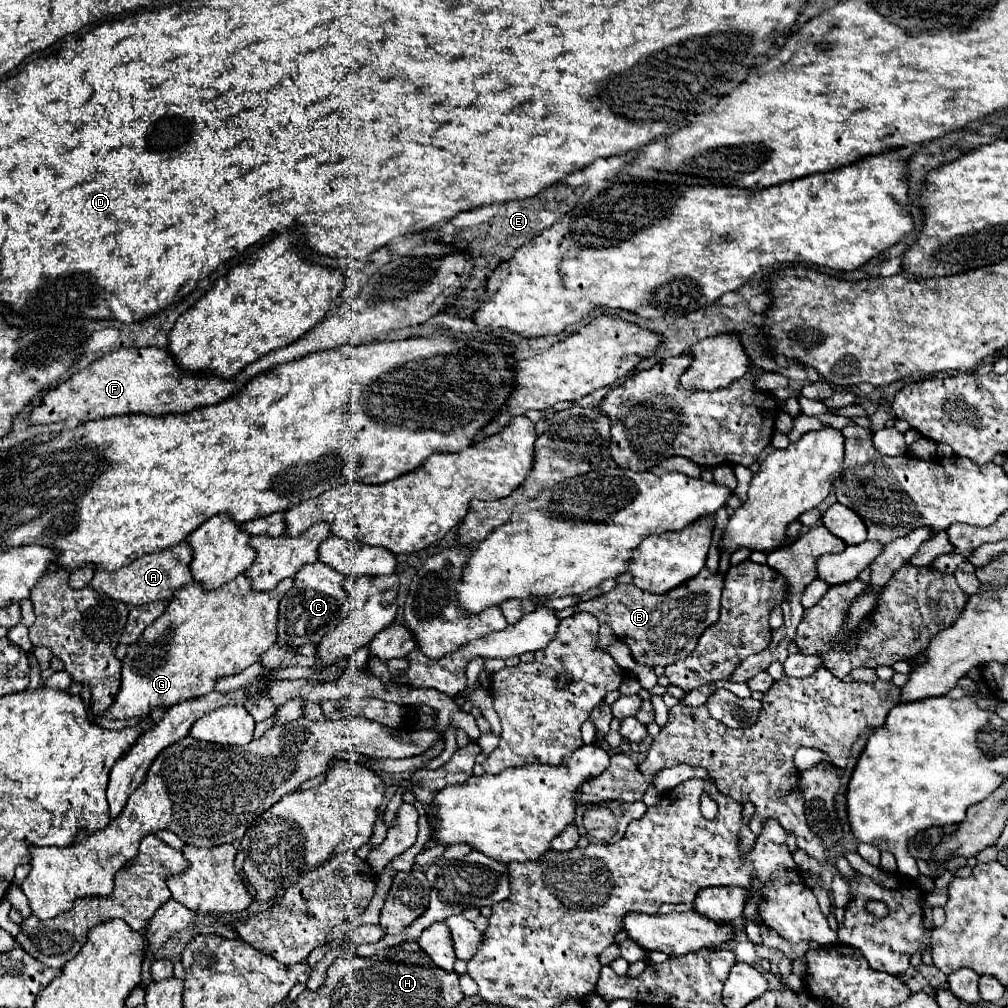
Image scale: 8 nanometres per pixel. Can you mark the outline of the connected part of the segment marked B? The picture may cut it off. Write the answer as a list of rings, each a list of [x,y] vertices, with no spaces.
[[[705,567],[699,575],[663,595],[641,591],[633,583],[617,585],[605,595],[579,603],[577,611],[587,611],[595,615],[599,623],[613,627],[615,635],[631,649],[631,655],[637,661],[643,661],[641,655],[663,655],[663,667],[667,667],[689,657],[689,653],[697,647],[701,633],[719,619],[723,583],[725,575],[721,571],[711,573]]]

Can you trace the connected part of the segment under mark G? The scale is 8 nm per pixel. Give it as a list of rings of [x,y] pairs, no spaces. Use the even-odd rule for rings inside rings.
[[[241,573],[233,581],[225,583],[219,589],[203,589],[199,583],[181,587],[175,593],[165,613],[143,631],[141,639],[129,645],[129,651],[123,659],[121,669],[121,689],[115,695],[115,703],[107,709],[107,717],[113,719],[131,719],[131,717],[149,717],[149,711],[157,705],[177,705],[187,699],[195,699],[213,689],[213,681],[223,675],[233,675],[245,667],[257,663],[261,655],[277,641],[277,617],[279,601],[293,585],[293,577],[283,579],[279,587],[271,591],[253,591],[251,579]]]

